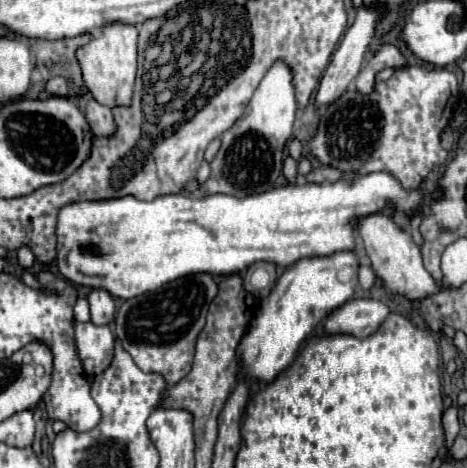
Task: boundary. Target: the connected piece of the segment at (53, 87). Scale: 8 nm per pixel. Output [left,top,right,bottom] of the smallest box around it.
[47,77,69,97]

